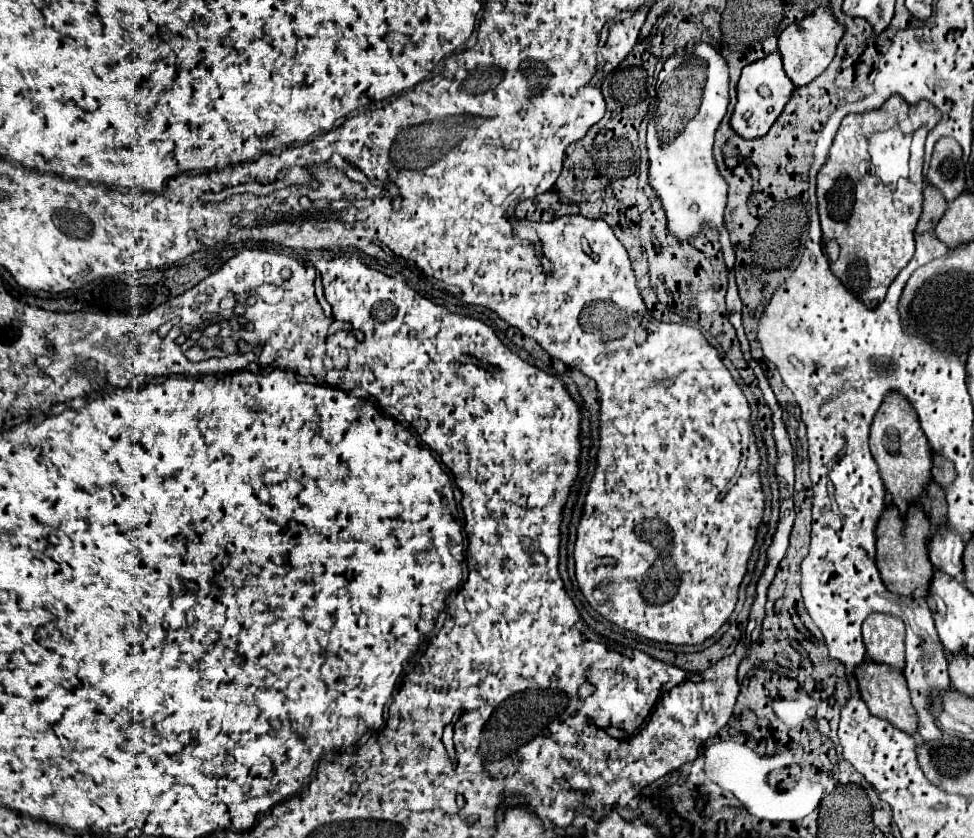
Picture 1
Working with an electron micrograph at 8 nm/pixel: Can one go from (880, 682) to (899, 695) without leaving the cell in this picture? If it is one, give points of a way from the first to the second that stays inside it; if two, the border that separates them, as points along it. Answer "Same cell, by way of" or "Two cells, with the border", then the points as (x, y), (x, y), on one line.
Same cell, by way of (891, 681)

